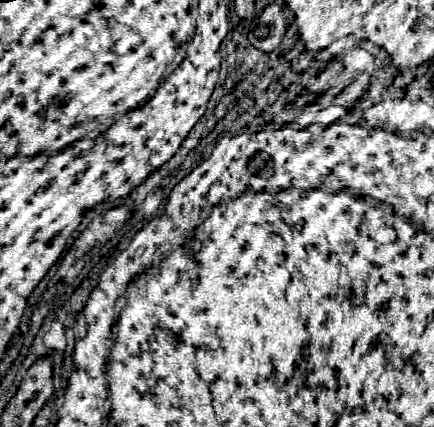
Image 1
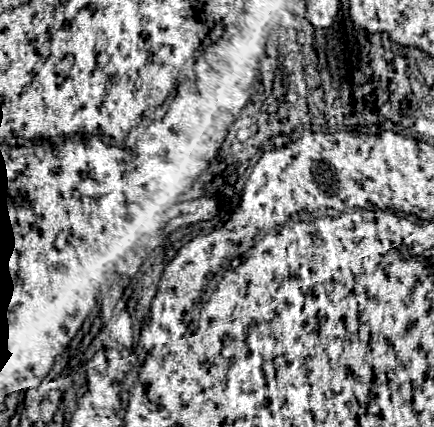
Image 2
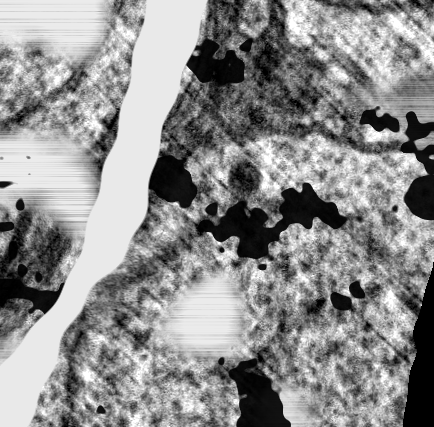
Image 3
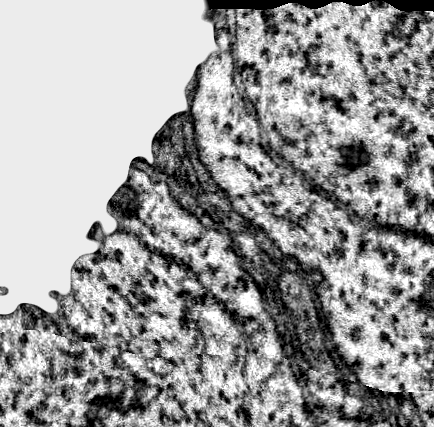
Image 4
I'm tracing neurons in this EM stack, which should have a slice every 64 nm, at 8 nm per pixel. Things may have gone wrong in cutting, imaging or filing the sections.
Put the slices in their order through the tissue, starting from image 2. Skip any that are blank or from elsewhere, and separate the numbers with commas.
2, 3, 1, 4

